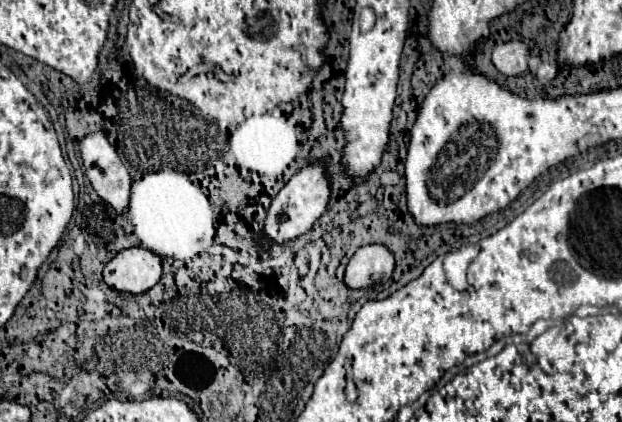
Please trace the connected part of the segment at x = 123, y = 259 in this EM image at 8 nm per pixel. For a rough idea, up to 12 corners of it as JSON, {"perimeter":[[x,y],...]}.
{"perimeter":[[147,248],[121,250],[103,270],[107,286],[141,294],[163,274]]}

